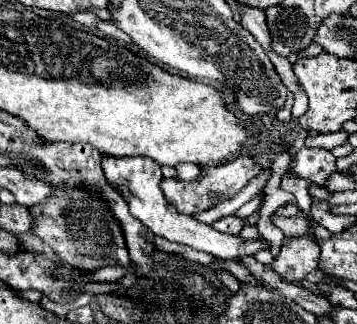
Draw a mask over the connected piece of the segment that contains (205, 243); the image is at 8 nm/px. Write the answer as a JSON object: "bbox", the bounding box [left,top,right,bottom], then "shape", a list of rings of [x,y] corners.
{"bbox":[103,157,271,259],"shape":[[[103,157],[103,171],[105,171],[105,177],[113,185],[121,187],[123,199],[127,201],[131,215],[137,217],[145,227],[149,227],[159,237],[165,237],[165,239],[181,243],[181,245],[189,245],[197,251],[205,251],[205,253],[209,253],[213,257],[221,257],[221,259],[253,257],[261,249],[271,249],[271,243],[265,239],[243,239],[239,235],[221,233],[221,231],[215,231],[211,225],[199,223],[197,219],[189,217],[189,215],[179,215],[175,211],[175,207],[167,205],[167,201],[163,199],[163,191],[159,189],[159,179],[163,175],[161,175],[159,163],[155,163],[153,159],[147,159],[147,157],[121,157],[121,159]]]}

